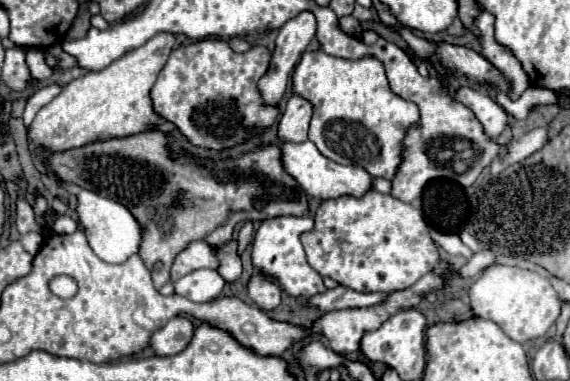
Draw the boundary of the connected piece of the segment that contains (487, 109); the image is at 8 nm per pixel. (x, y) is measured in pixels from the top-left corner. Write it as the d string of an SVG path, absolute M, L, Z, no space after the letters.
M460 88L454 98L458 102L462 102L464 106L468 106L476 114L476 118L484 126L484 134L490 140L496 140L502 134L502 130L506 128L508 116L496 104L496 100L490 98L488 92L476 92L474 88Z

